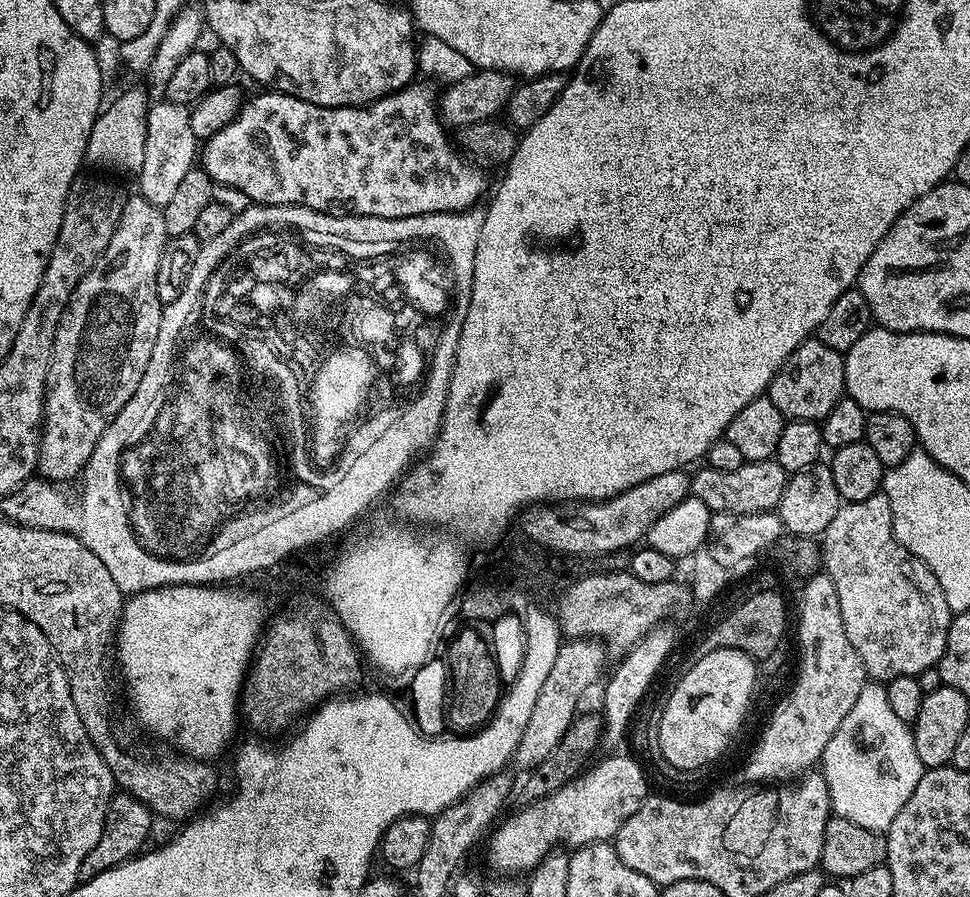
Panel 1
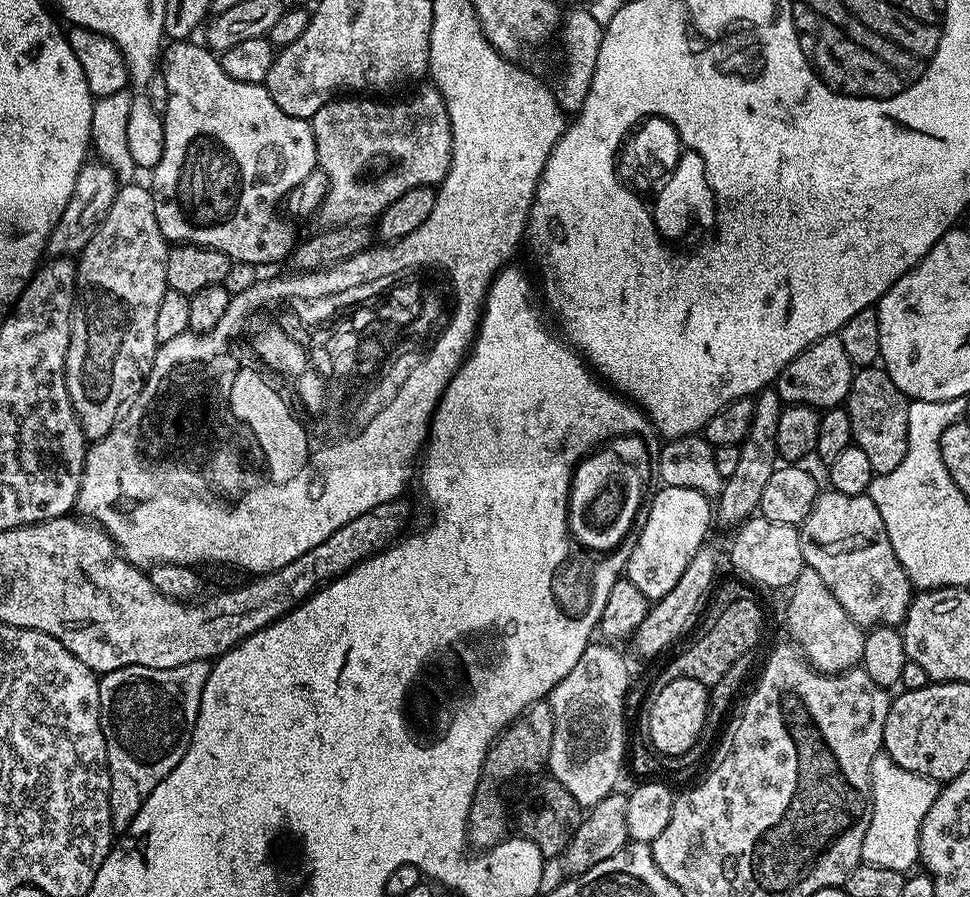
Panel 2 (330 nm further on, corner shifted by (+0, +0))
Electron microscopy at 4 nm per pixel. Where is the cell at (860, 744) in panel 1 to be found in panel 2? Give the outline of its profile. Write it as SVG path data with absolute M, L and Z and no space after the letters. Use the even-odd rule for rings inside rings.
M887 754L876 756L872 763L872 817L866 838L862 838L861 861L902 873L917 867L920 827L940 790L941 785L937 781L902 770L902 766L898 766L898 762L891 760Z

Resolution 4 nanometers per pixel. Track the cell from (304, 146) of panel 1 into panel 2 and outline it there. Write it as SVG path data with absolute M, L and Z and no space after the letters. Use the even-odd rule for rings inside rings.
M191 39L173 40L162 52L162 75L166 82L166 94L168 99L162 104L162 119L164 122L164 149L160 161L151 169L152 184L150 191L154 198L154 218L158 218L158 226L162 230L165 240L179 242L181 244L201 244L203 248L216 248L222 254L226 254L229 261L241 260L244 264L272 264L289 255L294 248L292 232L276 220L276 207L281 206L288 193L301 184L308 174L317 167L316 143L309 121L302 118L288 116L270 98L267 87L264 84L247 84L238 82L222 70L217 53L209 50L203 43L192 44Z

